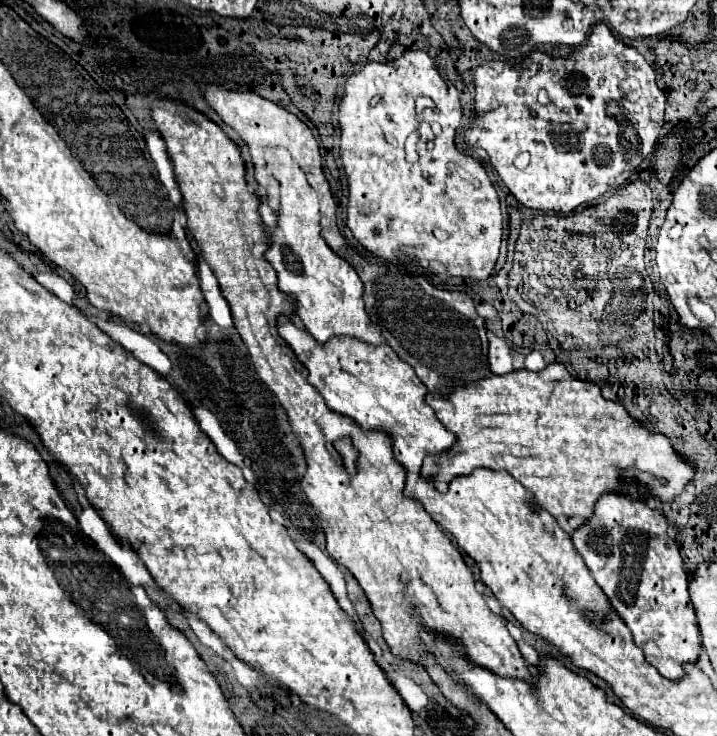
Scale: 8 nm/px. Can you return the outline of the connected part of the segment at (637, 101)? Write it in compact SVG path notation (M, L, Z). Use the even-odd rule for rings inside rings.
M595 24L591 36L587 42L579 48L575 48L567 58L553 58L545 52L531 52L525 60L517 64L509 62L487 62L477 68L475 72L475 118L471 128L465 132L465 142L469 146L481 146L487 150L491 164L499 172L501 180L509 188L509 192L527 208L543 210L543 212L555 212L555 214L569 214L581 204L591 204L595 198L599 198L605 192L617 190L641 164L641 160L653 152L655 142L659 138L661 126L663 126L663 112L665 112L665 94L657 88L655 72L645 58L625 42L617 42L613 32L605 24Z

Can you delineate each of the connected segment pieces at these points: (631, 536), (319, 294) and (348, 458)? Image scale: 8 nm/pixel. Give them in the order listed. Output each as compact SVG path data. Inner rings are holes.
M603 494L595 506L595 516L579 526L571 540L595 582L631 630L645 660L669 680L683 678L683 666L697 664L701 656L701 640L683 560L665 518L629 496Z
M283 150L267 154L267 166L281 184L281 208L279 224L269 230L271 246L265 252L265 258L277 270L279 288L285 294L295 296L297 316L301 318L309 334L321 344L327 342L331 336L349 336L375 346L385 344L379 328L371 326L363 302L363 282L355 266L339 258L319 234L319 198L315 190L307 184L303 170Z
M339 440L335 446L337 446L339 454L343 456L345 468L349 468L351 472L355 472L355 458L357 458L357 452L355 452L355 448L351 446L351 442L349 442L349 440Z

